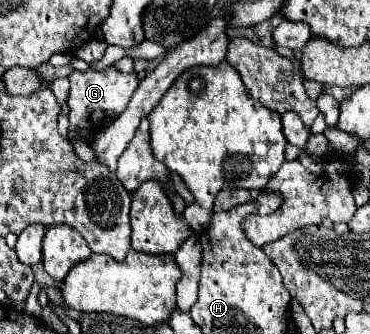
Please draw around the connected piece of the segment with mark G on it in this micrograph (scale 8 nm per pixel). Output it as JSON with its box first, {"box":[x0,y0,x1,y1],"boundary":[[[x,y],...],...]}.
{"box":[68,66,140,140],"boundary":[[[108,66],[100,72],[98,70],[72,72],[68,78],[70,78],[70,98],[68,98],[68,106],[70,106],[70,140],[72,140],[76,128],[82,130],[84,138],[92,140],[94,134],[102,126],[102,118],[104,116],[118,116],[128,106],[134,90],[140,84],[134,72],[124,74],[124,72],[116,70],[114,66]]]}

